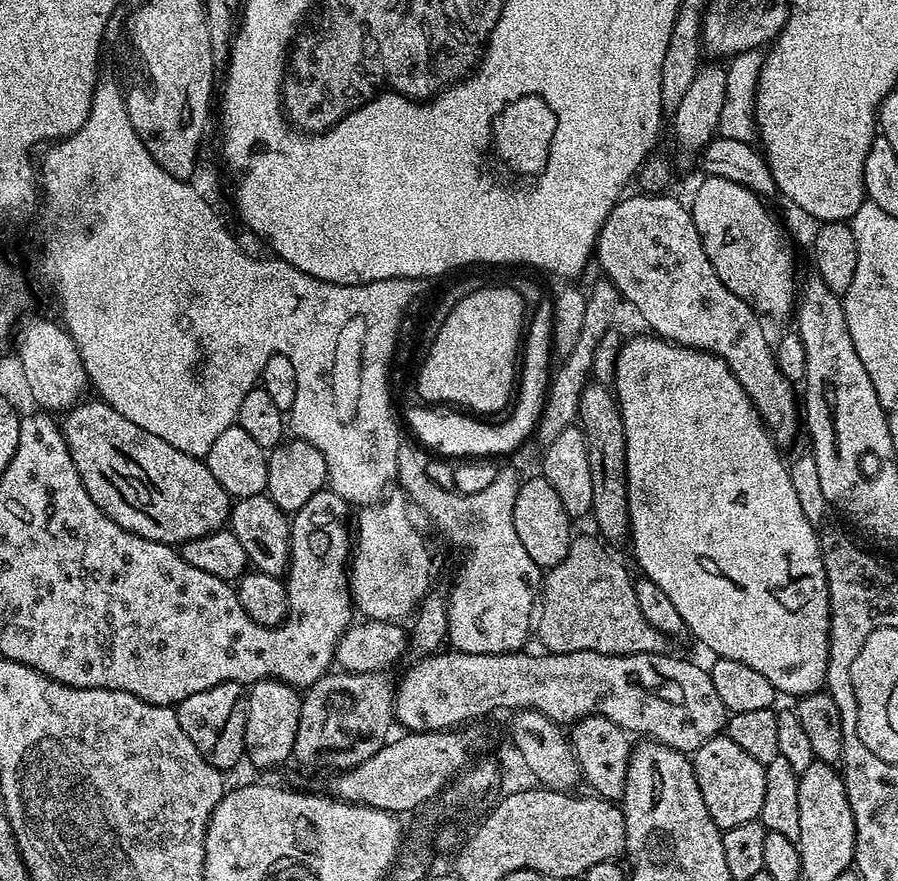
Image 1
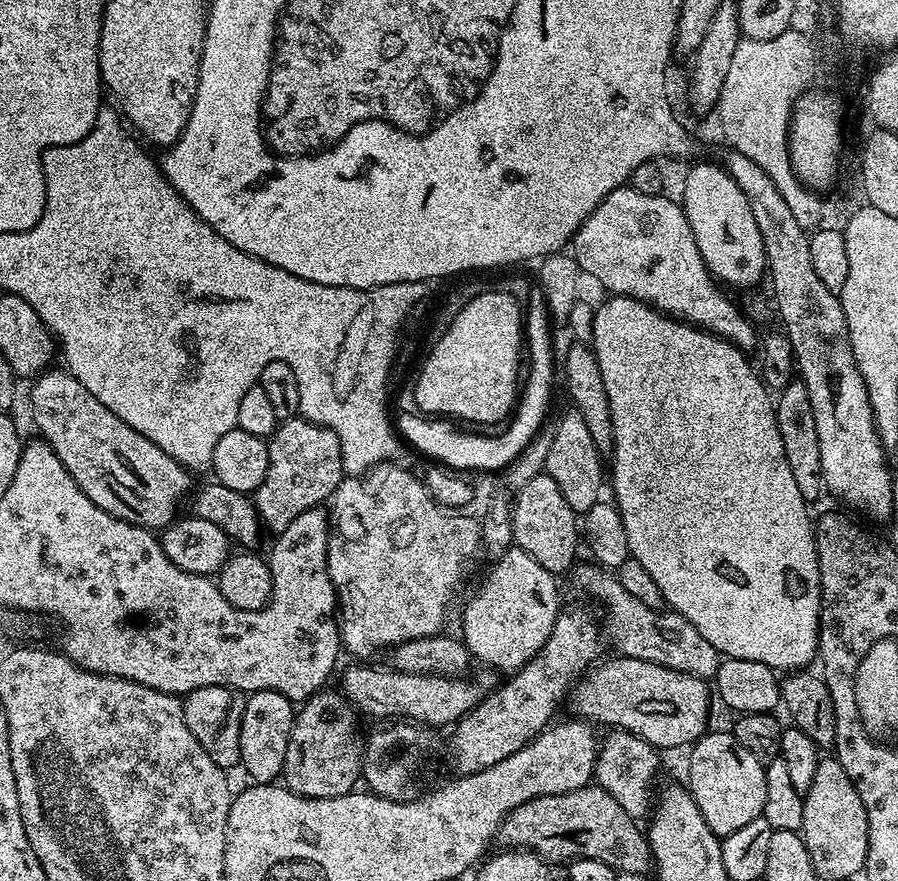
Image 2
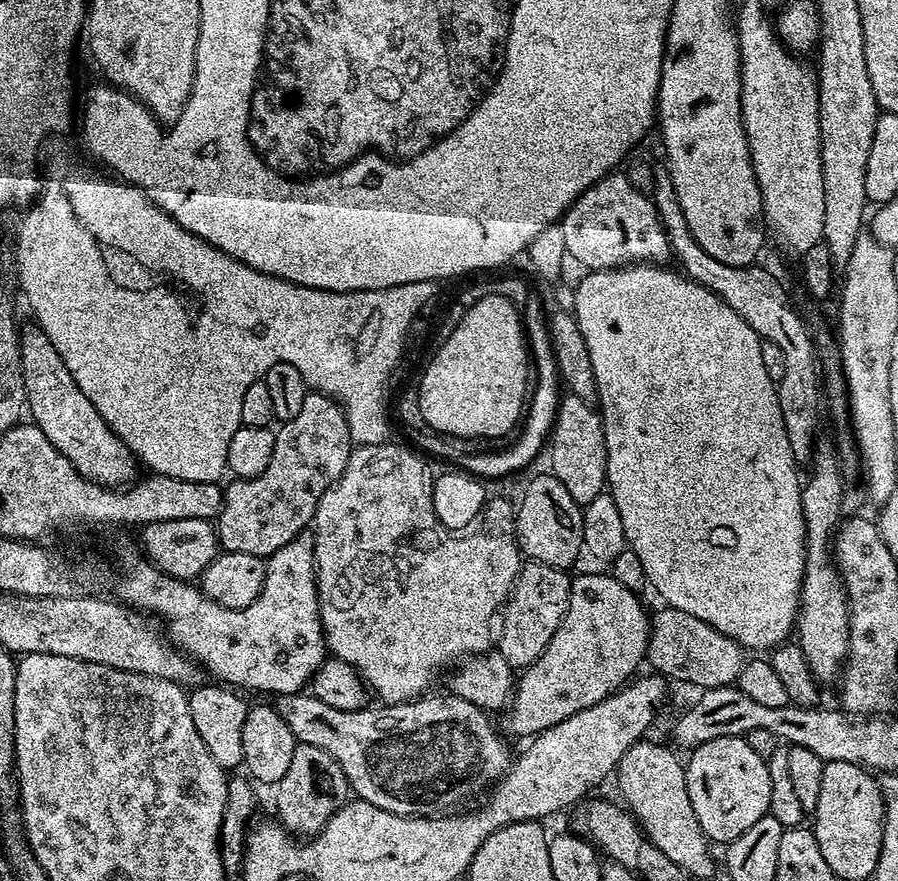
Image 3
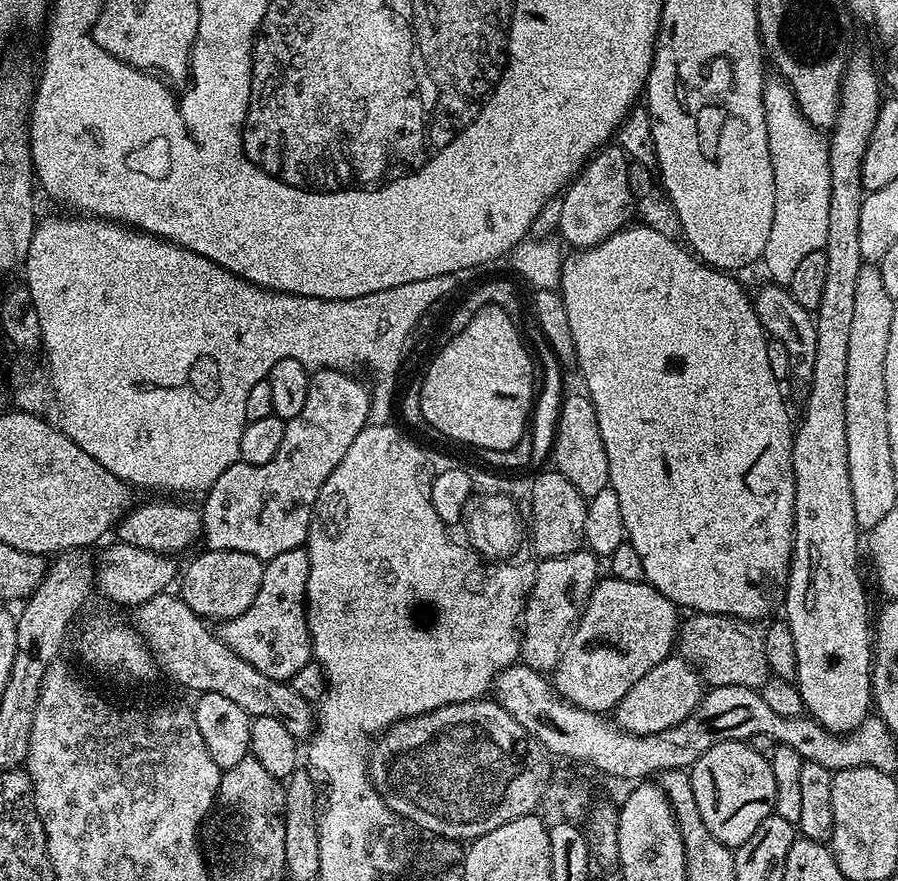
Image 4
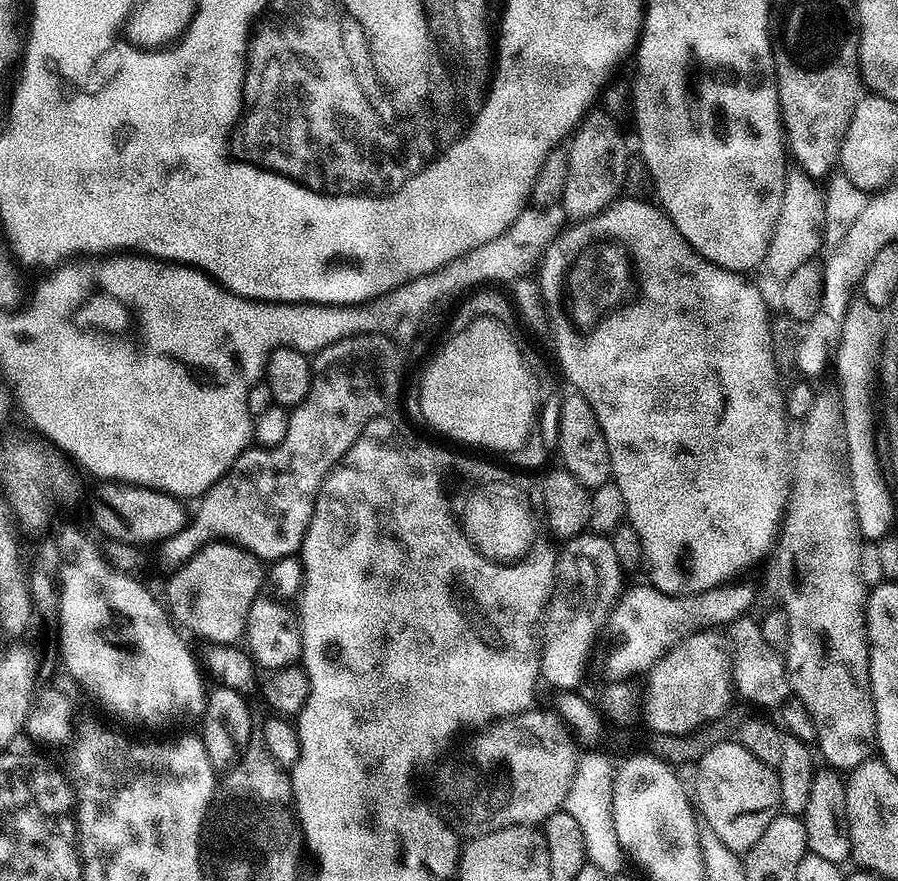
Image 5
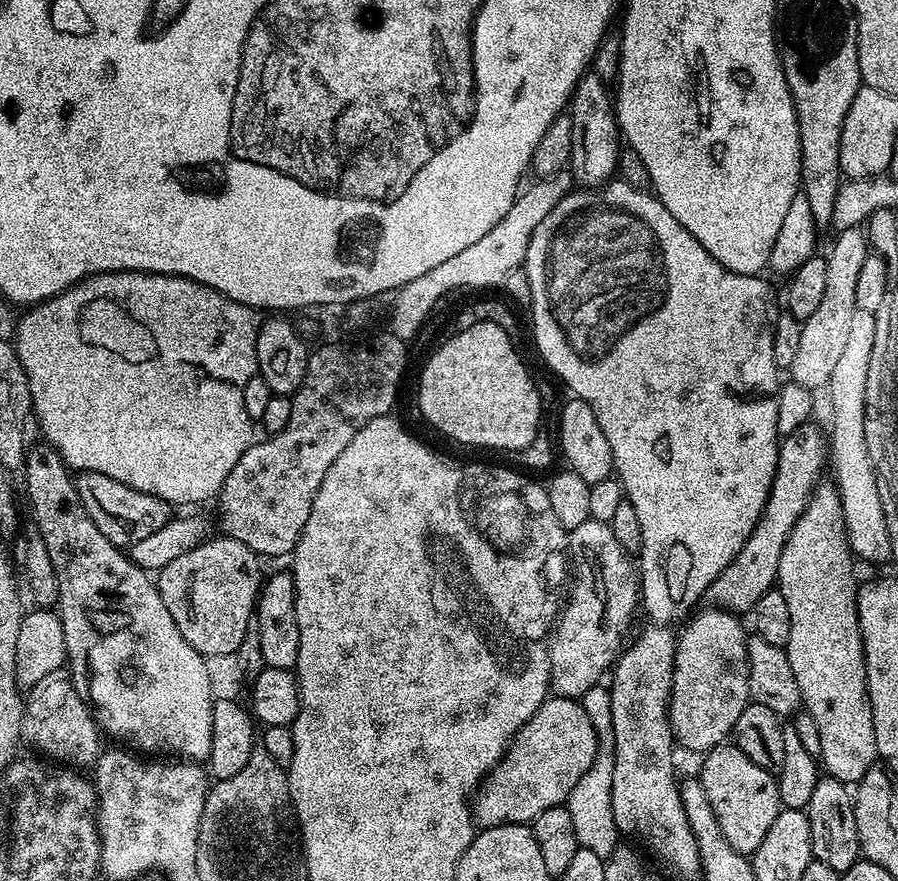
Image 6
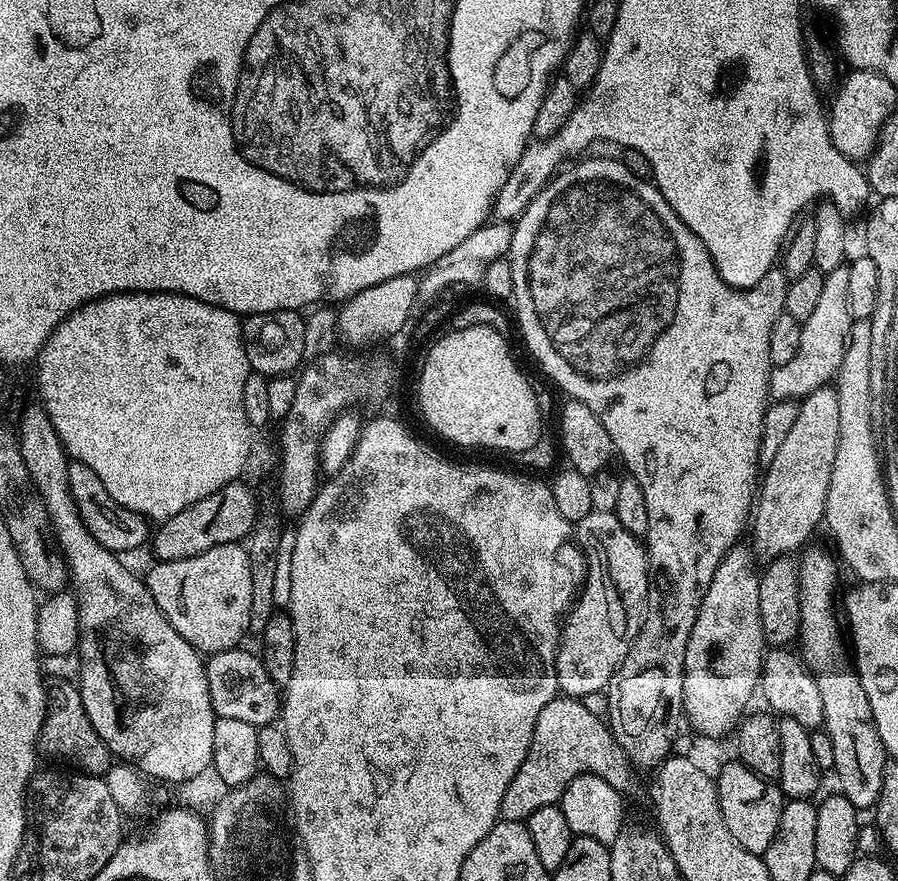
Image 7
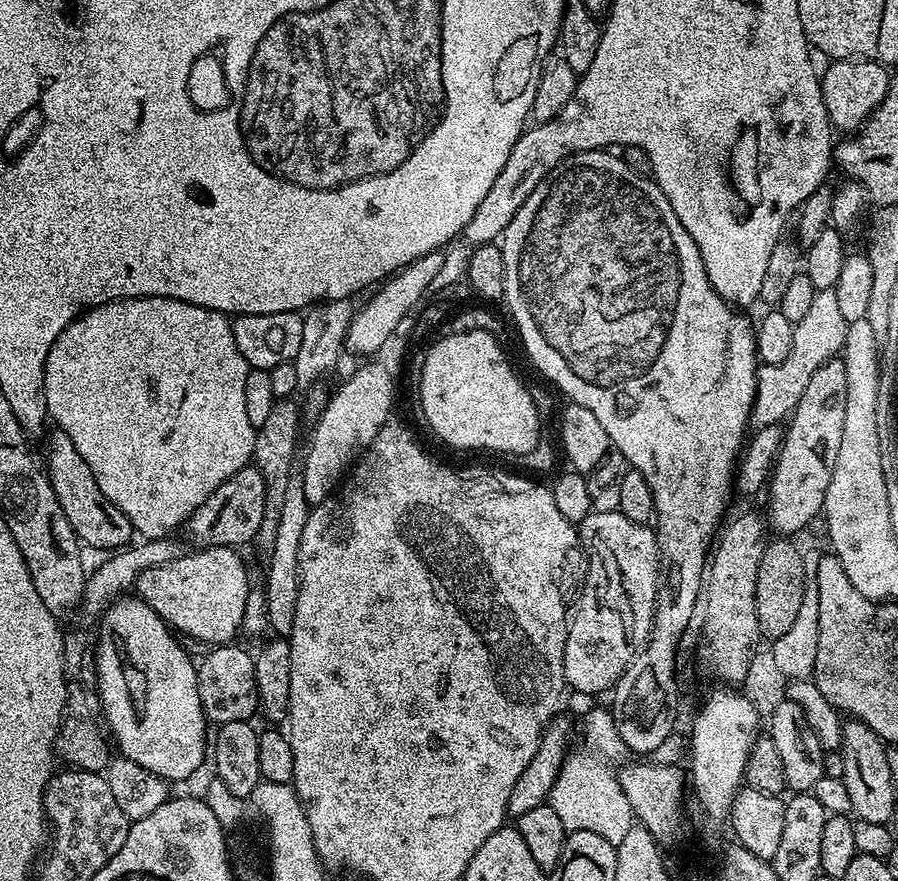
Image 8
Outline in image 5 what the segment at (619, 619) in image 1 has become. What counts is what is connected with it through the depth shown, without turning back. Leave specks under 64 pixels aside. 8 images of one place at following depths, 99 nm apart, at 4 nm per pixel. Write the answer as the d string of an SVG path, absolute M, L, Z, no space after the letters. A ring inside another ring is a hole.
M751 615L740 616L733 624L727 625L727 643L730 645L730 665L732 667L732 687L752 704L760 708L779 709L789 699L788 669L786 660L777 649L762 638L759 623ZM732 643L732 648L731 644Z

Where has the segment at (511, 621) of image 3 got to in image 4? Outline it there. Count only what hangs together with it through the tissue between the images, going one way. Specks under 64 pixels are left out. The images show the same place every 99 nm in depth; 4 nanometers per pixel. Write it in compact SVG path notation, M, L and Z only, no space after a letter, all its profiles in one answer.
M581 550L565 556L550 556L536 564L534 586L522 617L520 660L523 664L545 674L559 665L564 645L588 603L588 595L601 579L599 563L595 553Z

